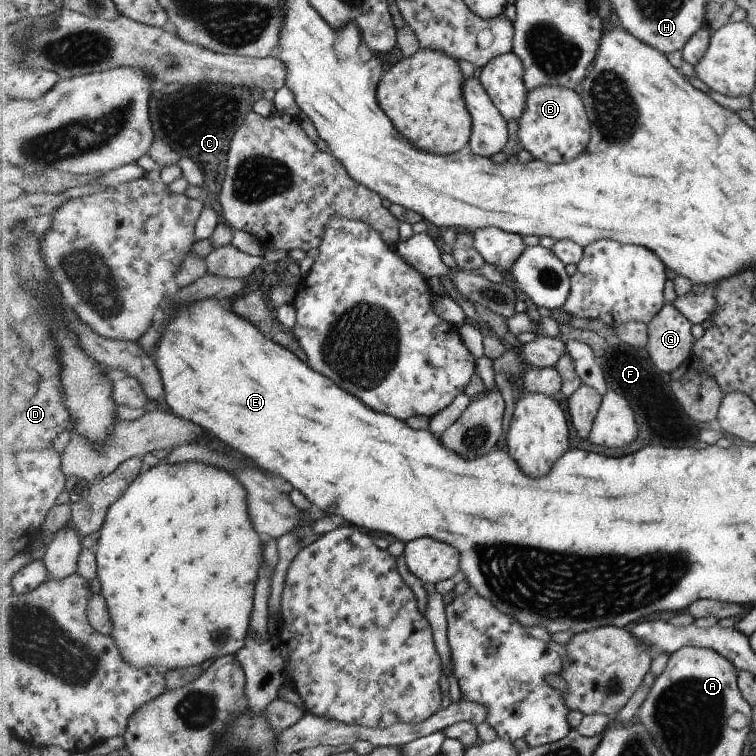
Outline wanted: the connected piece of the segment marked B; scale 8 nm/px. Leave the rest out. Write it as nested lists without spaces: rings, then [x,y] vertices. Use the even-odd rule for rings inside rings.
[[[542,86],[528,90],[528,106],[525,114],[518,120],[518,136],[524,150],[532,154],[532,158],[548,164],[562,164],[581,159],[581,153],[589,148],[591,128],[588,124],[586,108],[582,106],[576,89],[564,86]],[[550,132],[552,132],[552,154],[550,154]],[[534,138],[540,140],[540,152],[534,156]],[[558,154],[558,156],[554,156]]]

